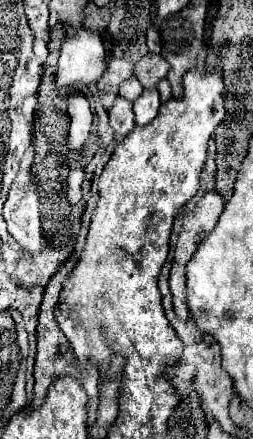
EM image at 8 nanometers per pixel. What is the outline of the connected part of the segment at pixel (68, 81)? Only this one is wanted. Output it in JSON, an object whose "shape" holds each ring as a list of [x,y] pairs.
{"shape":[[[80,28],[76,34],[68,34],[62,44],[56,84],[60,88],[84,82],[86,86],[92,86],[102,78],[104,68],[106,50],[102,38],[86,28]]]}

